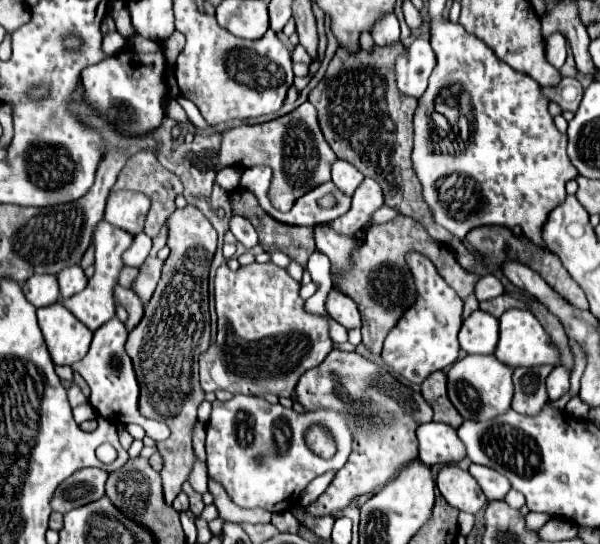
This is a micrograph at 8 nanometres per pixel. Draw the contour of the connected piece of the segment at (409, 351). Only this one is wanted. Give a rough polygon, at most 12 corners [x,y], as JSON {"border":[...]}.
{"border":[[411,252],[417,302],[381,358],[421,384],[459,356],[463,300]]}

